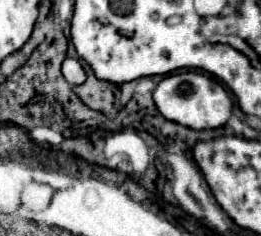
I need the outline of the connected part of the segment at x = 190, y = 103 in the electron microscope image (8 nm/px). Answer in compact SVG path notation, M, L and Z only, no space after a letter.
M185 71L185 73L175 73L157 85L153 91L153 101L161 115L169 121L181 123L191 129L217 129L225 125L231 117L231 99L223 85L213 75L207 73L197 73L197 71Z

